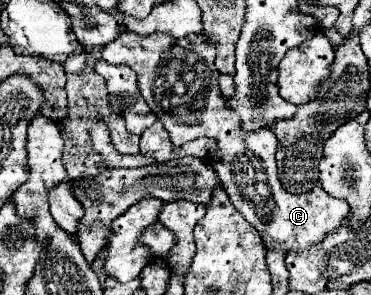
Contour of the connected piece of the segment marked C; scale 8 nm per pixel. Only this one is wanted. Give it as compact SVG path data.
M123 32L117 40L101 48L101 56L111 64L127 64L137 74L141 96L163 122L175 146L183 146L197 136L217 140L217 152L211 164L233 206L261 234L265 248L281 248L285 252L303 250L323 240L325 234L341 224L343 216L349 212L349 204L345 204L345 200L325 194L321 186L315 186L305 194L289 194L281 186L275 166L275 134L267 128L259 132L245 132L239 128L241 120L225 108L225 96L219 94L219 72L213 62L215 58L197 56L197 50L209 46L203 34L185 36L179 40L167 34L153 34L145 38L135 34L135 46L127 46L127 38L133 42L133 34Z

